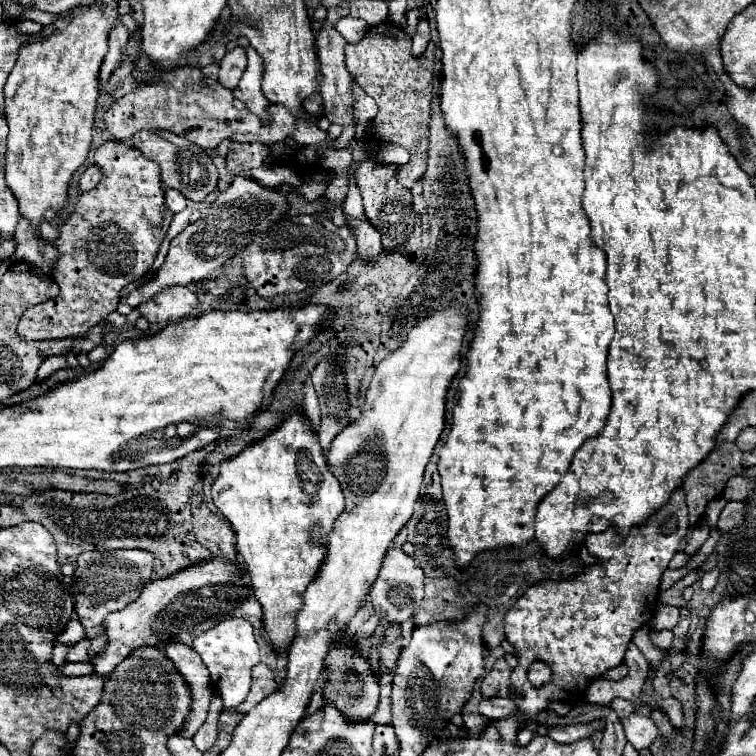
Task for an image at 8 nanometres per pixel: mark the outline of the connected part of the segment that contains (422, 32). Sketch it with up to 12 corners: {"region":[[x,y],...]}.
{"region":[[421,20],[413,36],[413,58],[421,58],[431,40],[429,22]]}

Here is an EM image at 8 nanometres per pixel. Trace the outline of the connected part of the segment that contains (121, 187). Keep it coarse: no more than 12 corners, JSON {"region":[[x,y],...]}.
{"region":[[95,150],[97,188],[55,240],[61,294],[17,324],[85,338],[149,272],[169,230],[161,170]]}

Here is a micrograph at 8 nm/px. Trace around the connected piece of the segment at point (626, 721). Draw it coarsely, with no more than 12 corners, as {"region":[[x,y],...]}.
{"region":[[641,714],[621,718],[627,742],[649,748],[659,734],[655,722]]}

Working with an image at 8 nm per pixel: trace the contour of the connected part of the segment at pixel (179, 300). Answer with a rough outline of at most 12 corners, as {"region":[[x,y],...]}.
{"region":[[173,286],[139,306],[143,318],[177,322],[197,308],[187,286]]}

